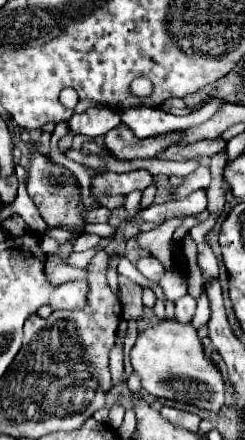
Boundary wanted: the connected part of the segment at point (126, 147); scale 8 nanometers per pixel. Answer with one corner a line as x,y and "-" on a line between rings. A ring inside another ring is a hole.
118,125
106,135
106,149
118,159
118,161
134,161
134,159
152,159
156,153
164,151
166,145
180,139
184,133
170,133
164,137
150,137
150,139
138,139
128,125

